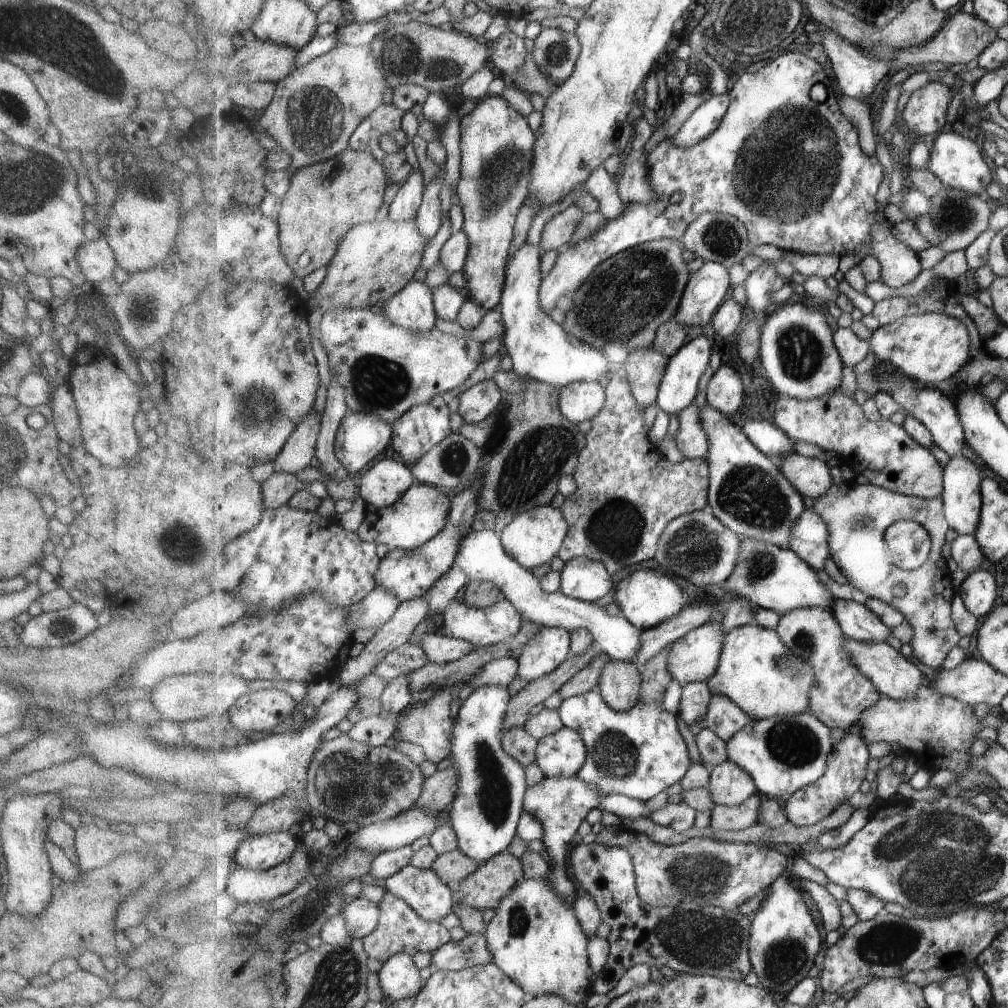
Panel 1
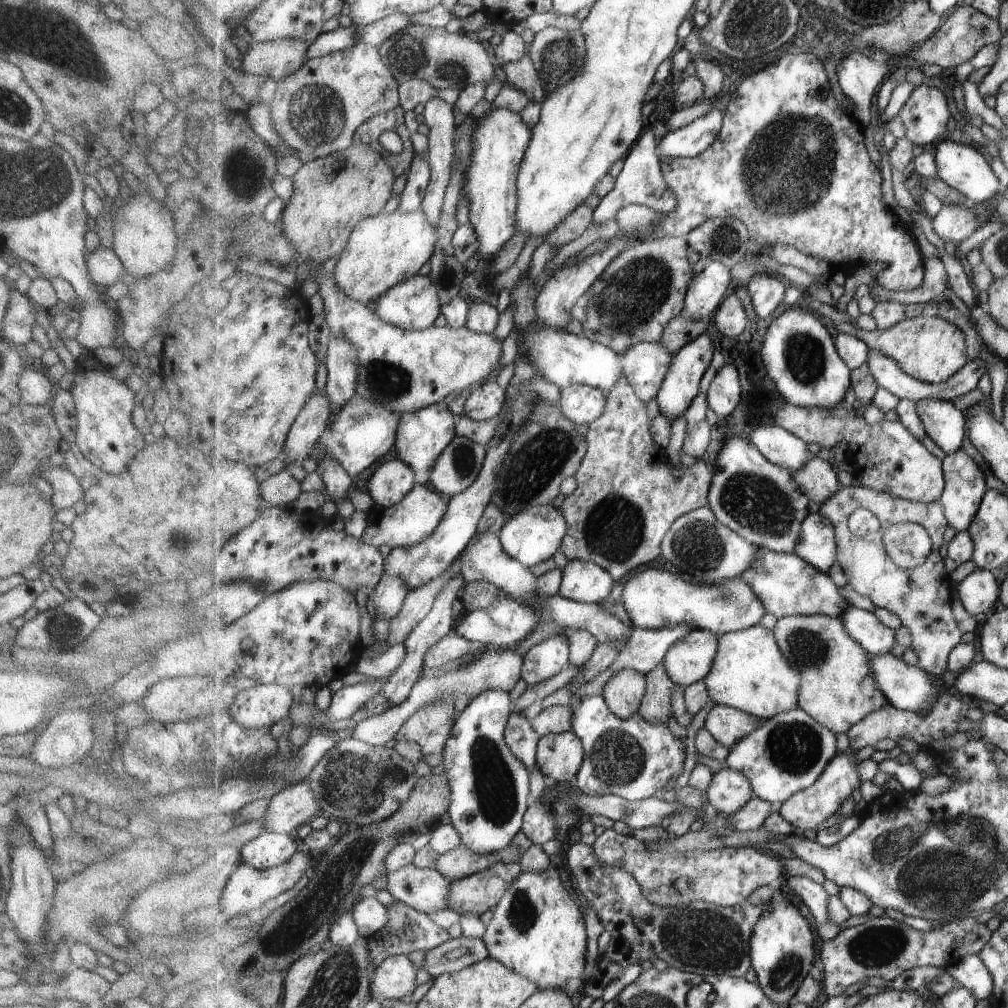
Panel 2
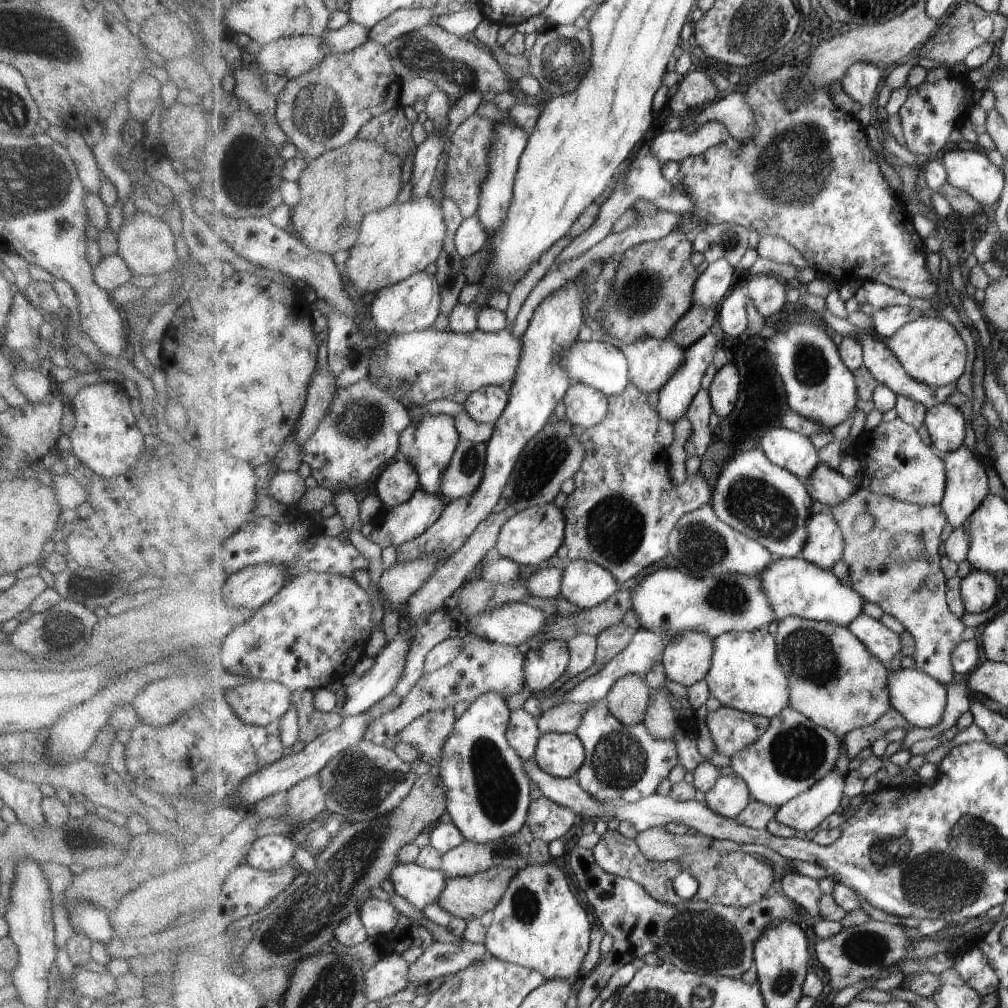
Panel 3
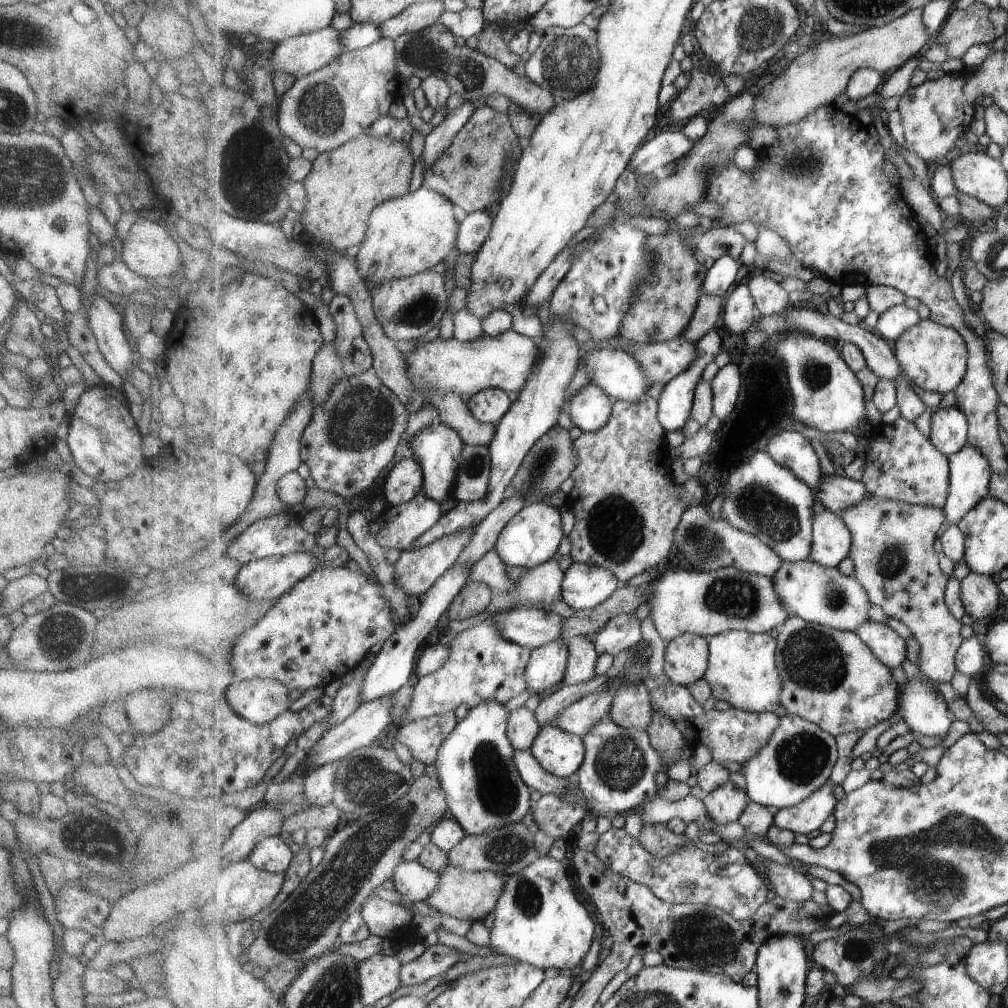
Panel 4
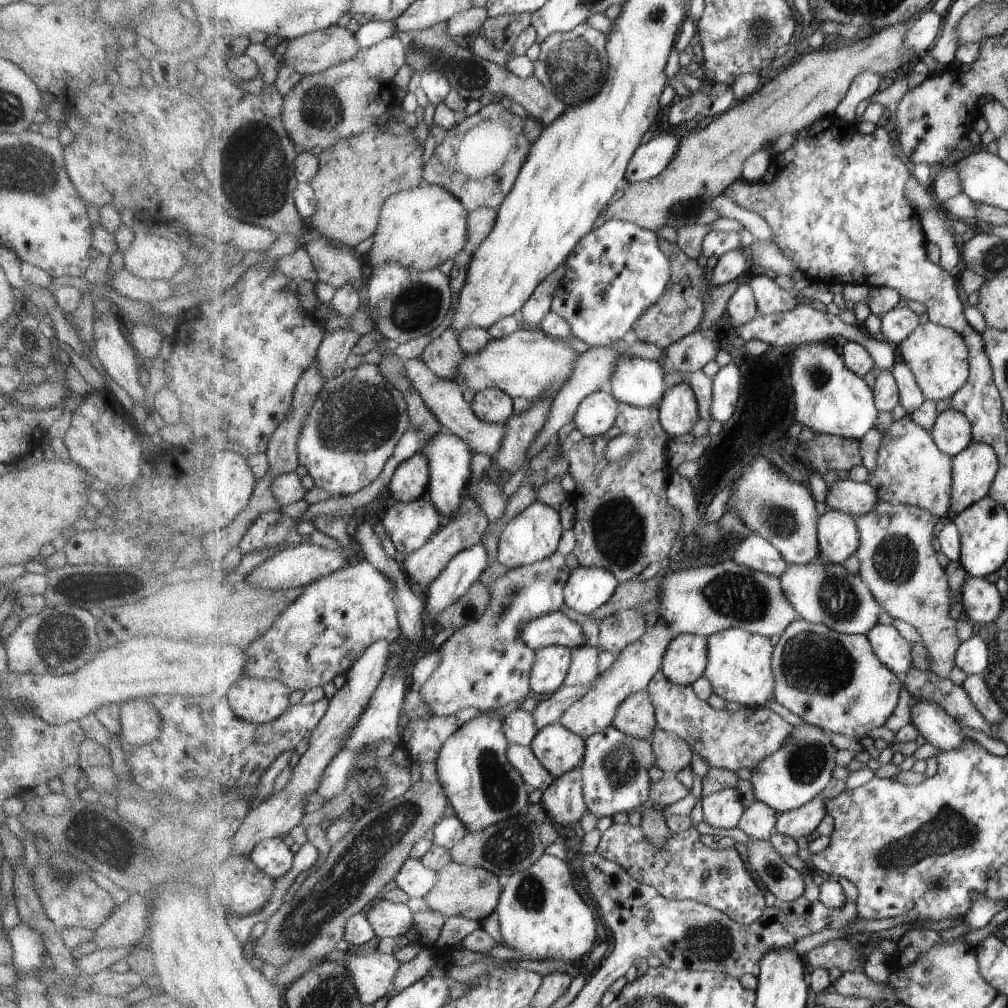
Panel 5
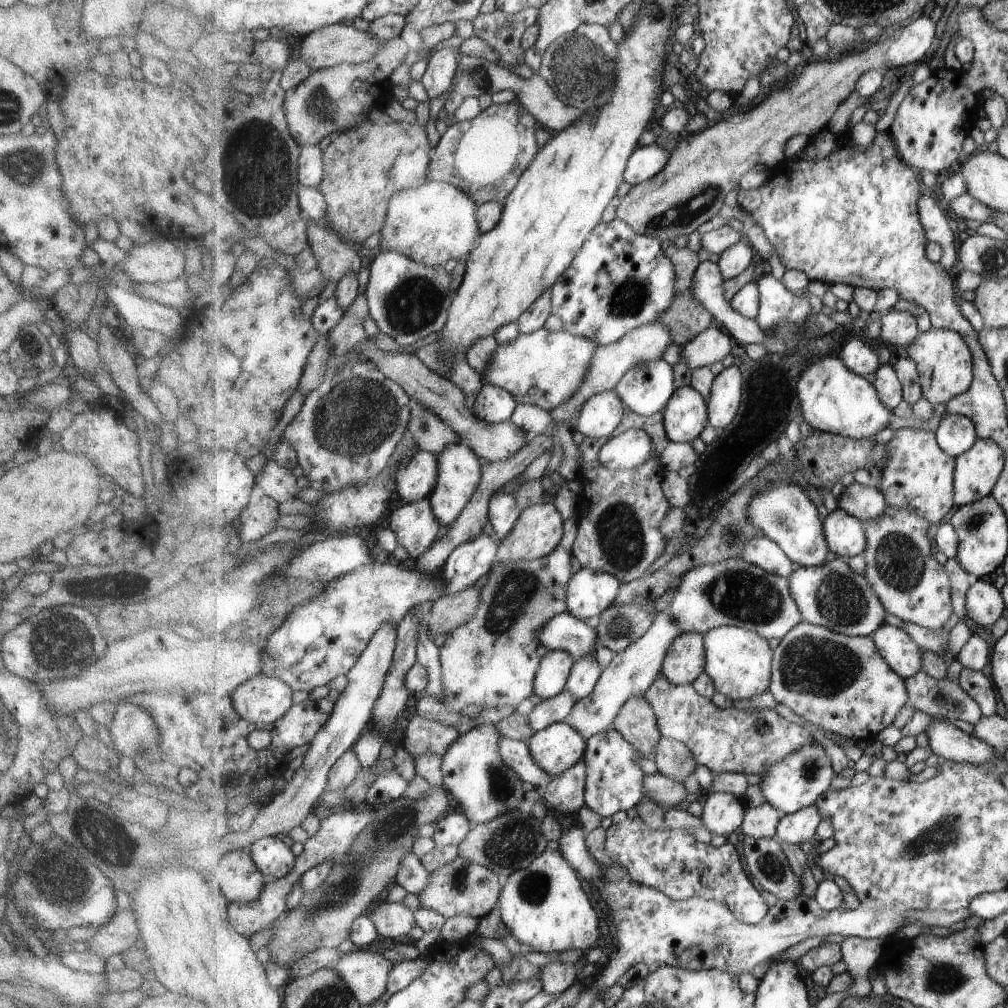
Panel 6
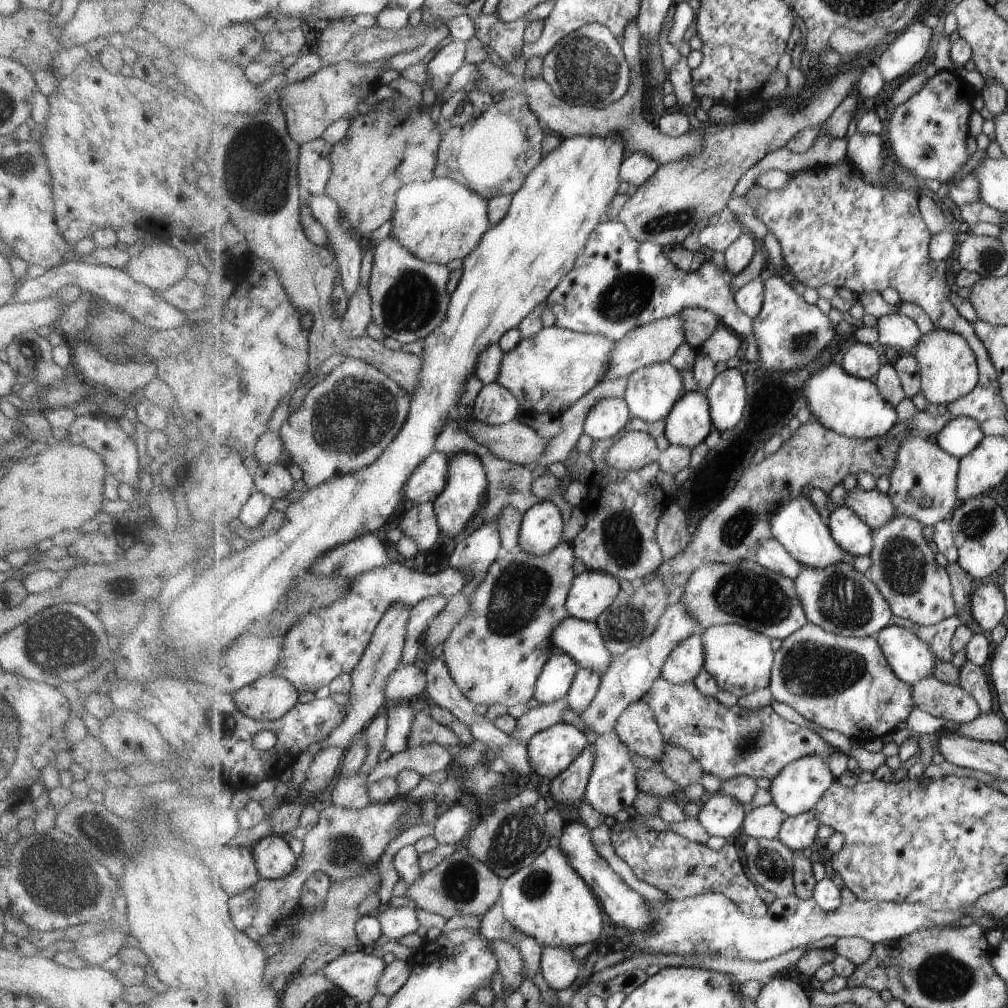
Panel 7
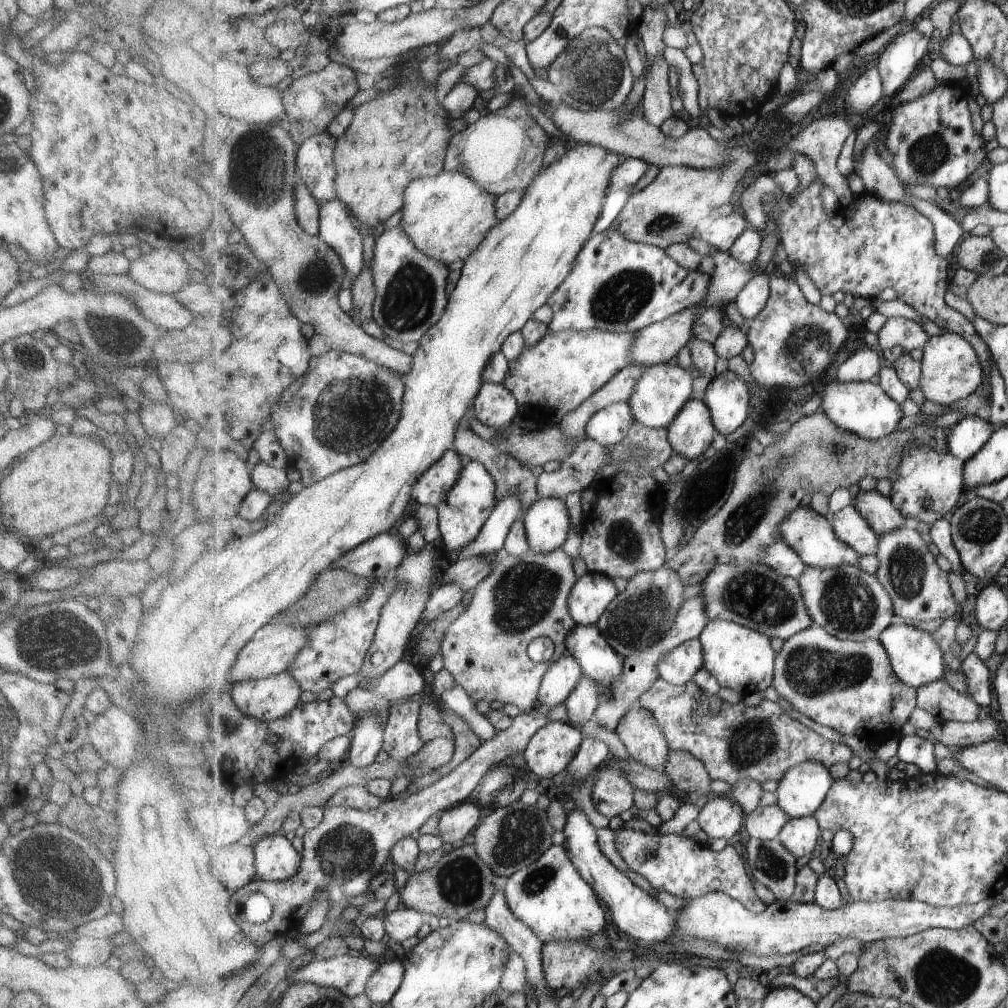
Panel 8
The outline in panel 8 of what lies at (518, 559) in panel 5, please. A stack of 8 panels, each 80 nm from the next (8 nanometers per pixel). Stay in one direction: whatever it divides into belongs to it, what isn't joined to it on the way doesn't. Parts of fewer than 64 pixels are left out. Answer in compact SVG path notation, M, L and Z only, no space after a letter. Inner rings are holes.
M540 497L523 517L531 550L550 553L565 544L572 522L564 499Z

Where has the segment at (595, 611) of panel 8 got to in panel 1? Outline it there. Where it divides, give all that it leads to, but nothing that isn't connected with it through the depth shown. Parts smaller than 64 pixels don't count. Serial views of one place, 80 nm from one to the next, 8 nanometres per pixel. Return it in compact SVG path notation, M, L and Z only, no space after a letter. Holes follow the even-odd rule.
M575 557L564 563L561 592L568 597L597 602L608 595L617 585L617 577L601 561L589 557Z

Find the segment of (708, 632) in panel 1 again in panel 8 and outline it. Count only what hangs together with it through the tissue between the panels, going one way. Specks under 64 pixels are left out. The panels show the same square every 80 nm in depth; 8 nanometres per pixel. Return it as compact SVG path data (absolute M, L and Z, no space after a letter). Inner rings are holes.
M694 638L674 648L658 664L660 678L673 685L686 685L704 667L704 646Z

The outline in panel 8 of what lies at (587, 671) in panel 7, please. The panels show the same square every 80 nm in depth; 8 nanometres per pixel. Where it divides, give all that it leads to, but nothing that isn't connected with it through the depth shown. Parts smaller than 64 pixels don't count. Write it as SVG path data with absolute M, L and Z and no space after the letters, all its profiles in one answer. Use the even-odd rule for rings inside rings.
M585 675L577 688L569 695L568 700L564 702L573 725L579 727L579 724L585 724L594 717L601 702L600 695L598 682Z

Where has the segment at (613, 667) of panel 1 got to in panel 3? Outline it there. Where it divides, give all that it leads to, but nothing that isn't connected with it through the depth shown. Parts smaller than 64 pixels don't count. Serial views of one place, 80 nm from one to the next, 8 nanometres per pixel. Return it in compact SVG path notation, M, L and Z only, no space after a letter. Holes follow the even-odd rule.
M630 674L620 678L609 691L606 702L615 718L626 725L643 723L647 718L653 689L647 686L645 676Z

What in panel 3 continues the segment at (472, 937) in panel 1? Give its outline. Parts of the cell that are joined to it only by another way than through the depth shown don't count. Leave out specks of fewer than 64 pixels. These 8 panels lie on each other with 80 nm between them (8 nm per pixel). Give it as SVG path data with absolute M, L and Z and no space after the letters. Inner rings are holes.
M463 937L457 943L437 941L427 948L419 960L410 964L410 979L427 982L446 978L480 961L485 952L485 943L468 941Z

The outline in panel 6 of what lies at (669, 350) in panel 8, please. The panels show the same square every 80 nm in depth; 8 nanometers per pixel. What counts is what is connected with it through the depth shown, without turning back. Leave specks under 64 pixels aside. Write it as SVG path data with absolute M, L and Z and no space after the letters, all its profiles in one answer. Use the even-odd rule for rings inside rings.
M659 320L630 331L618 342L612 343L611 345L602 345L597 348L597 352L593 356L593 364L589 368L589 378L585 376L585 382L581 384L581 388L569 400L565 400L561 406L557 406L555 410L551 410L551 418L559 422L564 422L568 426L574 425L574 423L571 423L571 420L575 421L575 418L580 416L579 410L582 410L583 404L586 404L588 399L601 392L614 391L619 386L619 382L621 382L623 376L631 368L637 368L637 366L641 366L645 362L653 362L653 360L661 359L663 352L671 344L673 344L673 334L667 328L667 324L663 324Z

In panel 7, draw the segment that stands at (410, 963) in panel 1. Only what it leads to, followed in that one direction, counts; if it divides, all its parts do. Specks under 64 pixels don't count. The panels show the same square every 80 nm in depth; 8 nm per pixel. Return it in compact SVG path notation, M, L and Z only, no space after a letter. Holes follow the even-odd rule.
M363 951L345 952L319 973L330 978L358 1003L369 1002L378 993L378 982L387 965L384 957Z

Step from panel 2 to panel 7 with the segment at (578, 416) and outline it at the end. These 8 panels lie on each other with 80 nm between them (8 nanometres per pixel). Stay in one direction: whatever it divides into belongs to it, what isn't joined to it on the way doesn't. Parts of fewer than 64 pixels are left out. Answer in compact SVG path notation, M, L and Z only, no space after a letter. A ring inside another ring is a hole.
M609 397L597 403L586 416L584 433L595 441L617 436L632 417L628 402L623 397Z

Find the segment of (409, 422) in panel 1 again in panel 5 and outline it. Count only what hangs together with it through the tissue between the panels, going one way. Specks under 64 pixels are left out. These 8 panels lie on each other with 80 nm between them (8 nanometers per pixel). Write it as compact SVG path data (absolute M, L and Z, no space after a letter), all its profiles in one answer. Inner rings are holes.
M446 430L435 440L424 444L422 452L429 456L431 464L432 481L429 482L428 496L442 517L452 519L459 512L464 500L469 497L469 486L473 484L472 448L467 442Z

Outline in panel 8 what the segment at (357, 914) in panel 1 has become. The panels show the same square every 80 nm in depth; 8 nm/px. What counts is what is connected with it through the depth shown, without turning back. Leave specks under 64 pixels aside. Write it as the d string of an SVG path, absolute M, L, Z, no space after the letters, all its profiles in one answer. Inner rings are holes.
M407 906L382 915L384 916L386 934L399 943L407 938L417 936L421 926L425 923L425 915L422 912Z

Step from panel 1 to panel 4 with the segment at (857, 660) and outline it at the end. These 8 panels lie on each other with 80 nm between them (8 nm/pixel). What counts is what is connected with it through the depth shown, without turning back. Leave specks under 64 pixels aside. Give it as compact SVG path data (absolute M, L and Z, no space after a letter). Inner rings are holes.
M923 678L908 680L900 688L898 712L908 729L913 730L919 736L938 737L941 740L945 740L949 734L951 722L954 720L953 716L949 714L947 700L941 696L941 692L937 692L937 688L931 682L925 682Z

